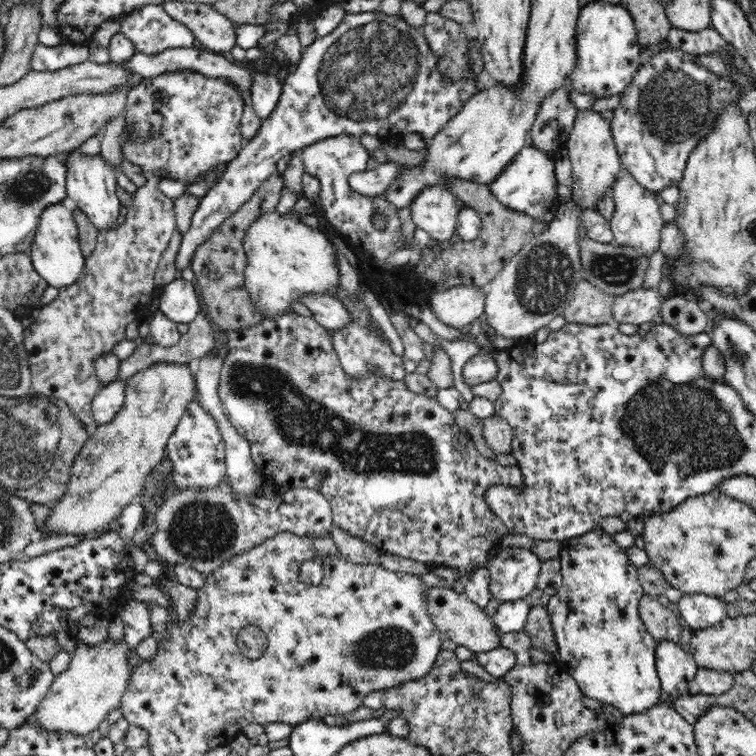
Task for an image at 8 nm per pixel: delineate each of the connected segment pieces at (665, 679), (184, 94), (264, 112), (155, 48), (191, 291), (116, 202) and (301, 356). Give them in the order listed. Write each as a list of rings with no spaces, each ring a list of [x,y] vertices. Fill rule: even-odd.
[[[663,640],[658,643],[655,655],[661,692],[668,698],[688,693],[690,681],[699,666],[687,648],[679,642]]]
[[[176,71],[173,73],[159,74],[154,78],[145,78],[132,89],[127,91],[127,101],[125,104],[125,128],[129,128],[130,135],[128,140],[121,146],[123,158],[129,160],[132,164],[139,166],[146,174],[156,172],[156,170],[164,170],[166,172],[165,178],[171,178],[183,182],[185,185],[191,185],[202,172],[213,170],[216,164],[229,163],[236,158],[236,155],[242,150],[244,141],[240,130],[241,118],[243,115],[244,102],[240,97],[240,92],[236,86],[221,78],[210,78],[198,72],[192,71]]]
[[[256,71],[251,78],[253,109],[260,118],[265,119],[278,104],[282,85],[272,72]]]
[[[161,5],[144,6],[118,21],[121,33],[132,41],[135,52],[155,55],[169,48],[190,48],[194,46],[195,38],[190,29],[185,24],[170,17]]]
[[[177,277],[160,294],[159,310],[176,323],[188,324],[200,313],[200,295],[190,281]]]
[[[76,149],[62,155],[56,155],[65,164],[65,191],[67,201],[73,203],[94,224],[98,232],[118,226],[116,219],[121,202],[117,197],[116,174],[111,164],[100,155],[86,155],[78,153]]]
[[[288,310],[264,319],[260,324],[244,326],[228,333],[226,344],[228,352],[223,359],[218,394],[228,421],[238,434],[250,443],[252,460],[265,481],[267,477],[272,477],[271,482],[286,492],[308,488],[322,494],[330,503],[333,525],[346,531],[350,536],[376,545],[382,552],[397,554],[402,558],[410,558],[428,565],[447,566],[461,573],[487,566],[488,553],[494,546],[494,541],[498,536],[503,537],[508,532],[506,525],[487,506],[485,493],[490,487],[498,484],[503,484],[508,490],[523,491],[524,478],[519,469],[504,467],[480,454],[478,448],[474,446],[474,441],[460,430],[453,415],[442,407],[437,399],[424,393],[410,391],[405,380],[389,380],[377,374],[368,374],[366,378],[348,376],[334,351],[330,330],[318,324],[313,317],[298,315],[293,310]]]

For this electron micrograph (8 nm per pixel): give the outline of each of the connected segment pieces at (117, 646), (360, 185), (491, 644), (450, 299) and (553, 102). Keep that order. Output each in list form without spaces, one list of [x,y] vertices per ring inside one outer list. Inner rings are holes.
[[[106,639],[95,645],[79,644],[71,654],[68,668],[54,677],[46,696],[36,710],[38,725],[52,733],[85,735],[107,719],[108,712],[118,708],[131,677],[128,643]]]
[[[387,162],[378,164],[371,171],[354,172],[349,176],[348,182],[354,192],[375,197],[384,194],[388,190],[388,186],[402,174],[402,170],[404,170],[404,165]]]
[[[430,587],[426,590],[428,595],[428,613],[436,629],[445,638],[453,640],[457,646],[466,646],[472,653],[490,652],[501,646],[500,634],[495,628],[491,617],[483,608],[474,604],[463,593],[456,593],[449,587]]]
[[[476,285],[453,286],[442,292],[433,291],[427,305],[444,324],[466,331],[475,319],[483,318],[485,296]]]
[[[565,87],[554,90],[541,102],[528,134],[530,144],[542,152],[564,149],[572,132],[578,108],[570,104]]]

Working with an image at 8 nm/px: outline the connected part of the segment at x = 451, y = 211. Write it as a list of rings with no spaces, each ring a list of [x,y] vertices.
[[[430,185],[422,189],[410,207],[415,225],[426,230],[432,239],[444,241],[454,236],[461,208],[456,206],[456,198],[447,188]]]

